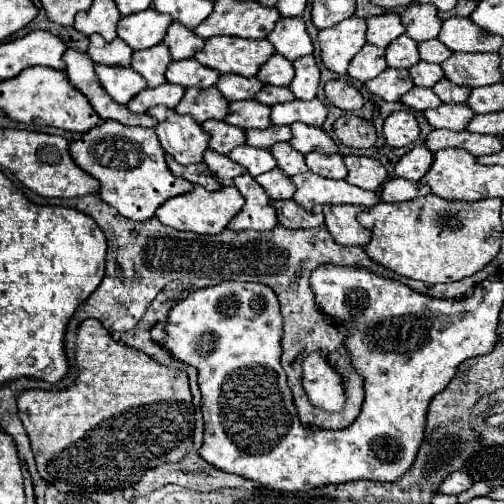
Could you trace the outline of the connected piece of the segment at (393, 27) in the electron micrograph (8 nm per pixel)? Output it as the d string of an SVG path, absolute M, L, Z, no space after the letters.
M385 13L367 19L367 41L377 47L387 47L401 33L405 33L405 27L397 13Z

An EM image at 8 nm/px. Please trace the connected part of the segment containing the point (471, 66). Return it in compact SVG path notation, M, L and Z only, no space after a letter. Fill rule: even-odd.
M451 53L441 67L449 81L467 87L493 85L503 79L499 53Z

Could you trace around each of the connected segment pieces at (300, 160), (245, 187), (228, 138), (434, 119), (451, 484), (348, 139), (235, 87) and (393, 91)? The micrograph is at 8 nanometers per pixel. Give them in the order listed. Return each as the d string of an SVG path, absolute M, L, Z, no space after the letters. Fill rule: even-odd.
M277 143L277 145L273 145L271 153L277 159L277 167L283 169L287 175L297 175L297 173L307 171L305 155L299 153L297 149L293 149L289 143Z
M239 175L235 177L235 187L245 197L243 209L233 217L229 227L233 231L253 229L253 231L269 231L277 225L275 219L275 207L265 193L265 189L251 177L251 175Z
M209 119L203 123L203 129L207 129L211 133L211 141L209 141L209 149L221 153L221 155L229 155L235 147L243 145L245 139L245 131L229 125L225 121L217 121L217 119Z
M441 103L439 107L425 111L425 117L433 129L447 127L453 131L463 131L467 127L467 123L473 119L473 115L475 113L471 111L471 107L467 103L459 103L459 105Z
M455 471L451 473L447 479L443 479L443 483L439 485L437 493L447 493L447 495L459 495L463 491L467 491L473 485L471 477L467 477L467 473L463 471Z
M343 115L335 121L337 139L353 149L367 149L377 141L377 131L371 121L357 115Z
M221 75L215 85L227 101L243 101L253 99L255 93L263 87L257 77L241 77L241 75Z
M387 67L381 75L365 83L365 87L371 93L379 95L385 101L399 101L413 85L415 83L407 69L393 69L393 67Z

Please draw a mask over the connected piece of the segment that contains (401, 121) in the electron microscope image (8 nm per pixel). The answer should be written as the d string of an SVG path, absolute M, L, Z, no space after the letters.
M409 111L391 113L383 125L383 135L387 139L387 145L391 147L403 147L413 143L419 137L419 131L419 123Z

